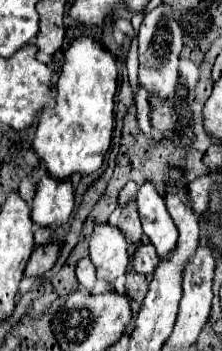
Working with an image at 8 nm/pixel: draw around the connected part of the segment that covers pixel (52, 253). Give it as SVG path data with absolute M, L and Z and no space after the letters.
M48 241L46 245L36 247L28 265L26 265L24 275L34 275L34 277L46 275L54 267L54 263L58 259L58 253L60 253L60 243L56 243L56 241Z

